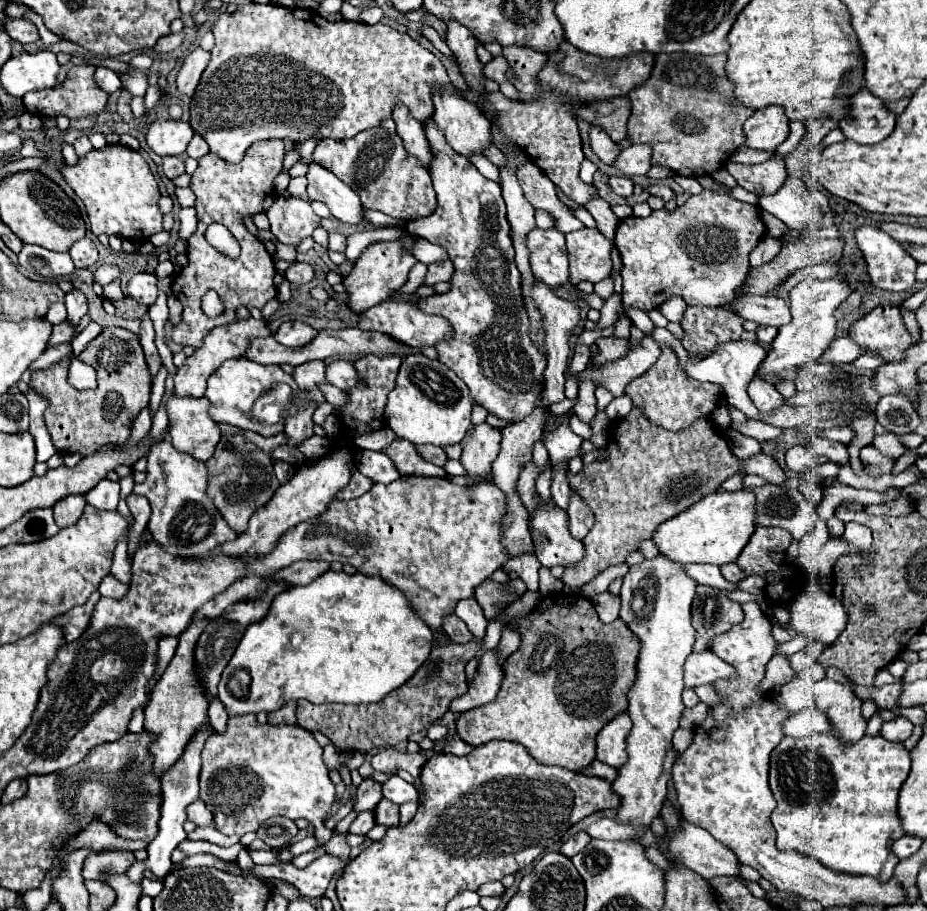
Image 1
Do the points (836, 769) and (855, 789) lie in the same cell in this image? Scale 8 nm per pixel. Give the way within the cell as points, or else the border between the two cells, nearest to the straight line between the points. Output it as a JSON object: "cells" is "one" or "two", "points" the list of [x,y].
{"cells":"one","points":[[858,785]]}

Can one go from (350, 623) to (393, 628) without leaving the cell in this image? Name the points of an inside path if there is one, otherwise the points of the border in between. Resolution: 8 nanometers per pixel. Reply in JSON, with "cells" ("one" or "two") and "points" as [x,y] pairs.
{"cells":"one","points":[[373,622]]}

